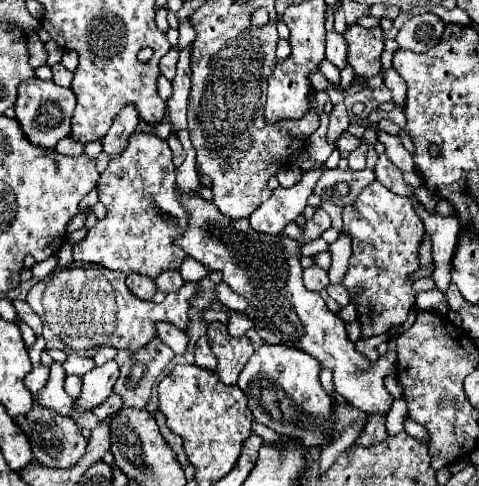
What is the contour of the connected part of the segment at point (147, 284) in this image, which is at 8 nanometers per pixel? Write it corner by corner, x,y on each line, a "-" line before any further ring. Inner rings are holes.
129,274
125,280
127,288
141,300
151,300
157,292
157,286
153,282
153,278
149,276
141,276
141,274

